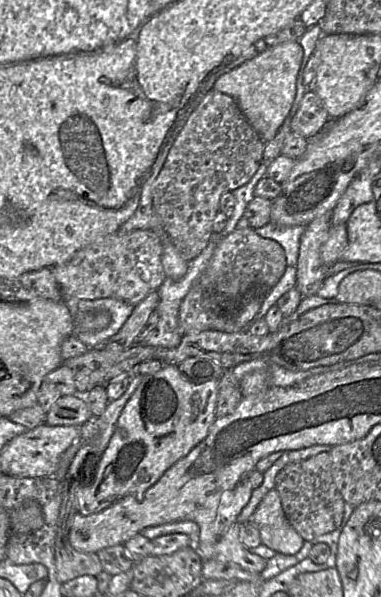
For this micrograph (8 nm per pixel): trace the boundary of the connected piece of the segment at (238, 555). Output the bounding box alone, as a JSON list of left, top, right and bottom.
[212,523,267,573]

